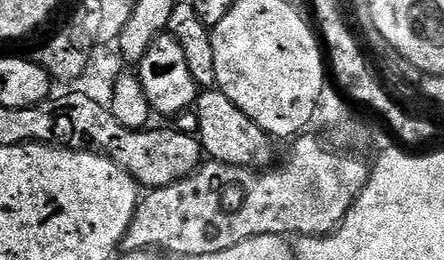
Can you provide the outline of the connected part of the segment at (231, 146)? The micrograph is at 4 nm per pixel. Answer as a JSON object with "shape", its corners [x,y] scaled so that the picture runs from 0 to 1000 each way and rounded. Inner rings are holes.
{"shape":[[[493,342],[453,346],[441,369],[437,423],[450,469],[446,531],[457,592],[471,615],[570,650],[601,646],[615,623],[613,581],[604,569],[608,523],[581,477],[563,465],[563,450],[554,450],[554,435],[545,435],[545,419],[536,419],[536,404],[509,373],[509,358]]]}

